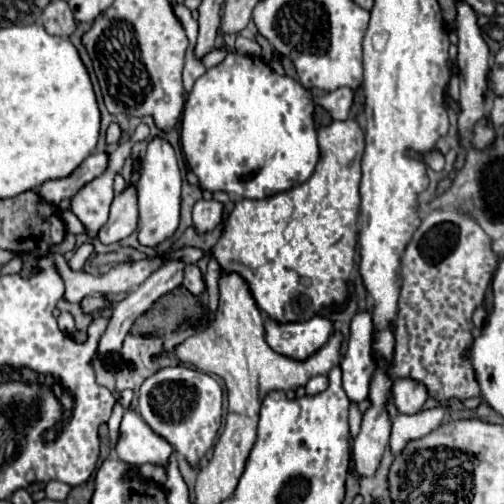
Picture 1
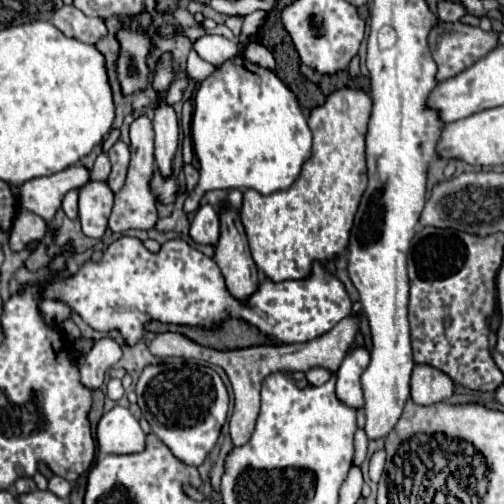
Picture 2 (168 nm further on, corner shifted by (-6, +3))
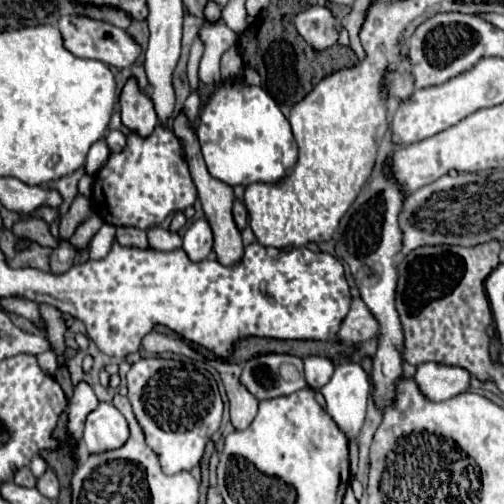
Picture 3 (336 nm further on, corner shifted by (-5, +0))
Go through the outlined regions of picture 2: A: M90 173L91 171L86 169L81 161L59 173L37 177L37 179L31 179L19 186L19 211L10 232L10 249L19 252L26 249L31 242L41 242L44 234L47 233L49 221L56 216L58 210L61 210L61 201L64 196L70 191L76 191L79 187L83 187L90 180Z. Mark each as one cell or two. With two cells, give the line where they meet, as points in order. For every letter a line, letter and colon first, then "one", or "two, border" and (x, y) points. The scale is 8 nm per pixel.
A: two, border (19, 208), (23, 207), (39, 215), (47, 223)

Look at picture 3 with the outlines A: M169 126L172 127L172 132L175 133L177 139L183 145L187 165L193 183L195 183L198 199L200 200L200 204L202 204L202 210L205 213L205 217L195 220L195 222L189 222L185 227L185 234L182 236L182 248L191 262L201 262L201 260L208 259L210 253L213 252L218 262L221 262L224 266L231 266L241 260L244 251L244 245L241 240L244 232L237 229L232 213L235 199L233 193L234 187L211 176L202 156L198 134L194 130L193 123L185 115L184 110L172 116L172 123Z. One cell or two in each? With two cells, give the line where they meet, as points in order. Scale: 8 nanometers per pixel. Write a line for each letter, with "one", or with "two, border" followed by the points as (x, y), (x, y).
A: two, border (205, 216), (212, 234), (213, 251)

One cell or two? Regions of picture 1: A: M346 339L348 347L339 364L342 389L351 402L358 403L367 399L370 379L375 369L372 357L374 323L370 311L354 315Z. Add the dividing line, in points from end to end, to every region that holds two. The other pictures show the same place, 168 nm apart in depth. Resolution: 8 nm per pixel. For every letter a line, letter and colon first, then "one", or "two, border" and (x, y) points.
A: one

